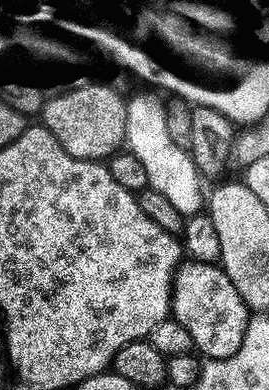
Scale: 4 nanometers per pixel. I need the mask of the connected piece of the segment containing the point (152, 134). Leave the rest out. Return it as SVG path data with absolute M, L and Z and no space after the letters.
M155 96L135 100L131 118L133 152L141 158L141 162L145 162L152 189L165 194L165 198L169 198L169 202L173 202L173 206L177 206L177 210L181 210L181 214L185 214L193 222L210 217L213 190L207 185L205 178L201 178L201 170L191 157L190 147L173 138L173 132L169 130L169 122L165 118L163 100Z

